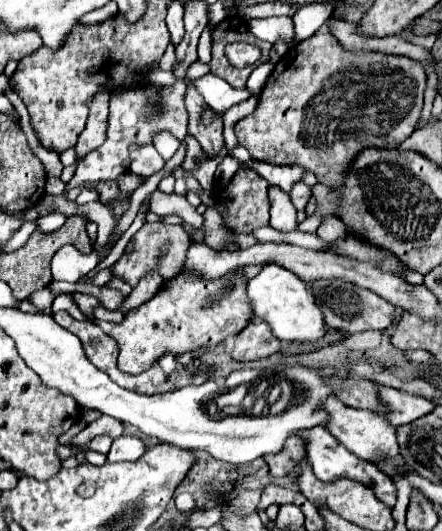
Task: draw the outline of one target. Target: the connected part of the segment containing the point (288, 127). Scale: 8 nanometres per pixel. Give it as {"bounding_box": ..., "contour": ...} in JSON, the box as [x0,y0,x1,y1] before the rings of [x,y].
{"bounding_box":[236,24,426,188],"contour":[[[324,24],[314,36],[302,40],[274,66],[266,86],[262,88],[258,108],[236,124],[238,144],[244,146],[254,160],[268,164],[300,164],[312,170],[328,188],[338,188],[356,160],[366,148],[398,148],[406,140],[420,118],[426,88],[424,66],[406,56],[382,52],[348,52]]]}

